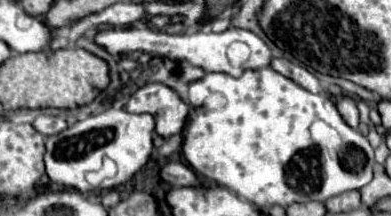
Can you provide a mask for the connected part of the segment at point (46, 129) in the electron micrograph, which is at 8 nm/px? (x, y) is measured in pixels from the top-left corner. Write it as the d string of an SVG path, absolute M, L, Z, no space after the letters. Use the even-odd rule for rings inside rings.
M39 115L33 121L33 127L41 133L41 135L53 135L53 133L61 133L61 129L67 127L67 123L61 117L51 117L51 115Z

